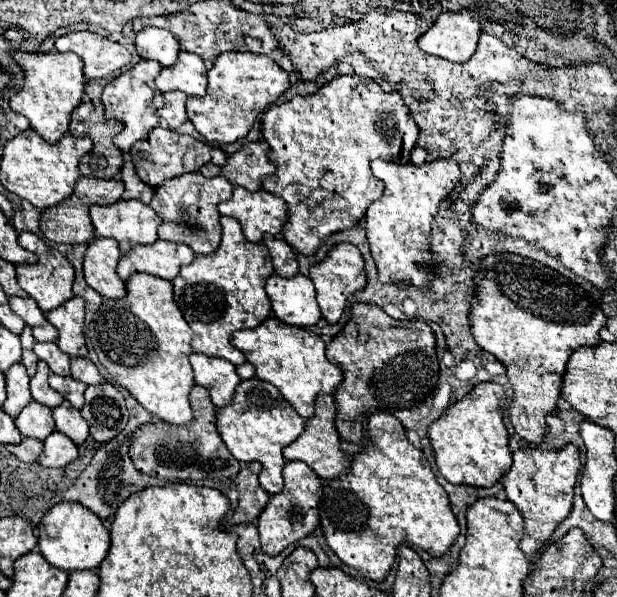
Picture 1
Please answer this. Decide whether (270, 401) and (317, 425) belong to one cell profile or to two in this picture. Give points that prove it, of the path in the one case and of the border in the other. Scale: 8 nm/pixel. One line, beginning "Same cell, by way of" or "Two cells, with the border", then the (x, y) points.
Two cells, with the border (287, 461), (283, 455), (284, 448), (288, 444), (295, 442), (296, 438), (304, 431), (305, 419)

